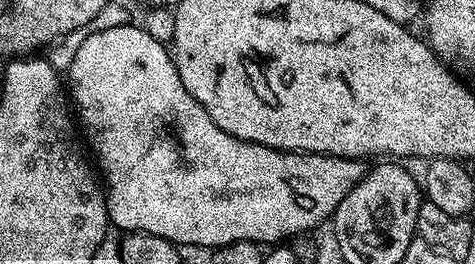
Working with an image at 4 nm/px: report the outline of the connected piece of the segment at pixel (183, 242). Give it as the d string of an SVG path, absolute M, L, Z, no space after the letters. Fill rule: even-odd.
M127 24L87 33L84 44L80 44L80 48L76 48L76 56L70 65L68 77L70 77L70 82L68 78L69 97L76 107L76 114L84 127L85 137L87 139L90 137L94 141L94 150L98 153L96 166L104 179L106 211L110 214L111 223L115 227L118 225L122 232L141 232L152 236L164 236L164 240L173 242L179 248L187 248L186 246L221 248L231 246L234 242L257 242L259 244L274 242L270 244L278 244L283 240L290 240L297 235L305 235L307 232L313 231L313 226L316 226L315 228L321 227L323 225L321 222L325 218L327 221L333 215L340 202L348 196L352 188L356 187L357 182L365 177L368 171L367 167L357 158L273 150L267 146L245 142L224 132L224 128L220 128L216 124L216 120L212 120L212 116L208 116L204 107L195 100L192 92L188 92L188 88L184 88L184 80L180 80L180 72L176 68L167 43L152 40L152 36L148 36L148 32L138 24Z

